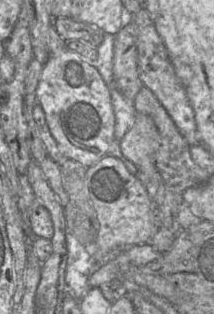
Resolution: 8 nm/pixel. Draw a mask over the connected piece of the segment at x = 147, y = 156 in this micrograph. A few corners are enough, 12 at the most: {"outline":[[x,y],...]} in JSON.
{"outline":[[150,116],[121,140],[123,155],[146,176],[159,172],[160,136]]}

